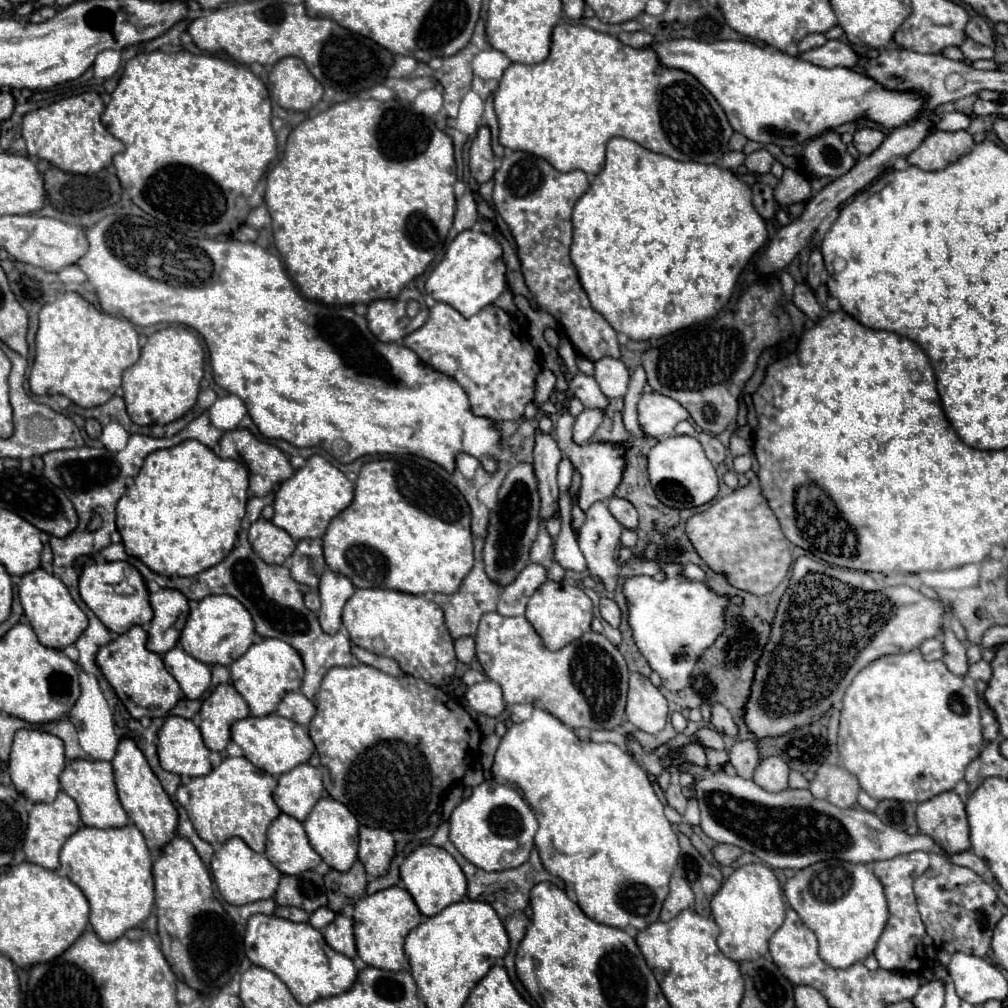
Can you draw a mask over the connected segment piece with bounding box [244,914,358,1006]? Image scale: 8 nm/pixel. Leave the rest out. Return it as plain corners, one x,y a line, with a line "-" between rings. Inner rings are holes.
254,914
246,926
244,950
252,964
274,972
302,1006
308,1006
322,996
344,994
358,976
354,962
348,956
332,950
322,932
312,928
308,922
296,924
278,916

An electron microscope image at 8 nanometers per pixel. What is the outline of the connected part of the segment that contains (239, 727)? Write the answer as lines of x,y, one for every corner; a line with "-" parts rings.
268,714
268,716
248,716
244,720
238,720
232,726
232,740
242,746
244,756
260,770
280,776
292,768
296,768
298,764
304,764
310,760
310,756
314,754
314,742
308,736
308,730
300,724
296,724
294,720
282,718
278,714

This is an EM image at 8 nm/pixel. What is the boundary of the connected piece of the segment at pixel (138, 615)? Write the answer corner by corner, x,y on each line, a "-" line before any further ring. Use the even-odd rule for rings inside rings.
100,564
86,566
82,576
80,576
80,596
82,596
82,600
102,620
102,624
106,624
106,628
110,628
116,634
124,634
130,626
148,626
150,620
152,620
152,606
150,606
150,600
148,600
148,590
146,590
144,578
140,576
140,572
134,566
130,566
130,570
126,572
124,578
136,588
136,592
132,596
116,594
114,586
104,582
102,572
100,572

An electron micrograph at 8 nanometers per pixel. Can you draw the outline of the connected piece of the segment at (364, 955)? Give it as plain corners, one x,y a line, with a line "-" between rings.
392,886
380,890
376,894
364,896
354,906
354,936
356,936
356,950
364,964
380,968
380,970
408,970
410,964
404,954
404,938
410,930
414,930
424,916
420,914
416,902
412,900
410,892
402,886

